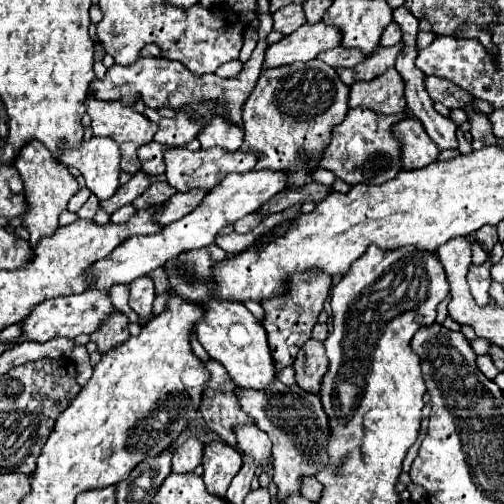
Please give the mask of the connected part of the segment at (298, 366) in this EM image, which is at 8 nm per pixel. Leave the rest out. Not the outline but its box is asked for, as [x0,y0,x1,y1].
[293,339,329,393]

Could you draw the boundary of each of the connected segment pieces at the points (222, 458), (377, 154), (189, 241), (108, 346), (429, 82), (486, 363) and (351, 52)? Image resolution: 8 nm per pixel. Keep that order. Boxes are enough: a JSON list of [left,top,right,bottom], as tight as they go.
[[203,441,243,497],[319,105,409,185],[91,169,287,289],[91,311,129,355],[425,77,473,109],[477,355,499,379],[317,47,367,67]]

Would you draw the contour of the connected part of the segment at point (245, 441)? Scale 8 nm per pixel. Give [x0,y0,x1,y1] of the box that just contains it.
[233,423,271,465]

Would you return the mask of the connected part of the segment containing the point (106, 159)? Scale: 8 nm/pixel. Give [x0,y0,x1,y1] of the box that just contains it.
[57,137,119,201]

